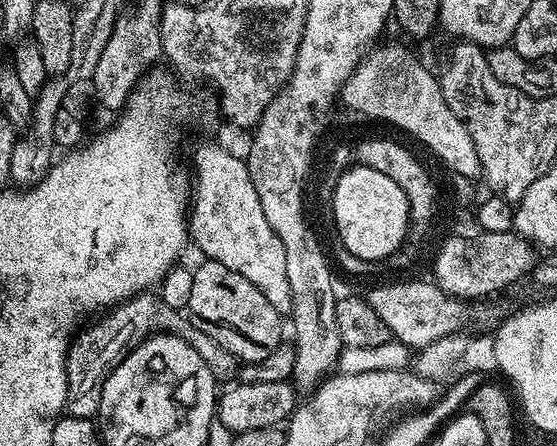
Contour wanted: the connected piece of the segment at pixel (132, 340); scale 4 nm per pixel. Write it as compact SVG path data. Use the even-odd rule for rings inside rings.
M156 291L140 292L138 296L132 296L129 300L118 304L116 308L108 309L104 315L94 320L97 321L90 328L82 327L72 337L69 357L65 360L67 390L69 391L69 395L65 398L65 408L70 416L96 417L103 382L107 382L115 366L125 361L130 350L138 348L148 336L156 336L158 332L178 336L191 346L195 346L203 362L207 362L214 380L233 382L238 379L239 362L235 354L223 350L223 346L219 346L207 334L203 334L203 330L199 330L182 309L167 306L167 302L163 302Z

